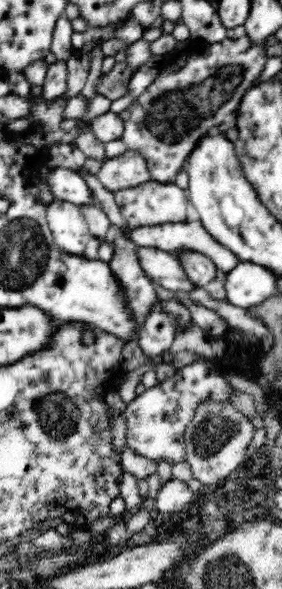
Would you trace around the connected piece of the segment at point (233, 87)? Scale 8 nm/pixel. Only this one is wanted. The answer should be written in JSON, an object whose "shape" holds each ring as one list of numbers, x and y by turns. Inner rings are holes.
{"shape":[[243,36,232,40,229,38,218,43,196,43,184,47,173,54,168,61,158,69,154,81,132,101,132,103,118,113,124,122,121,140,126,143,128,150,142,155,147,163,150,179,166,183,175,177,182,167,182,163,190,157,196,149,196,144,208,133,224,121,226,114,232,113,239,105,250,83,260,75,266,63,266,45,254,46,250,38]]}

